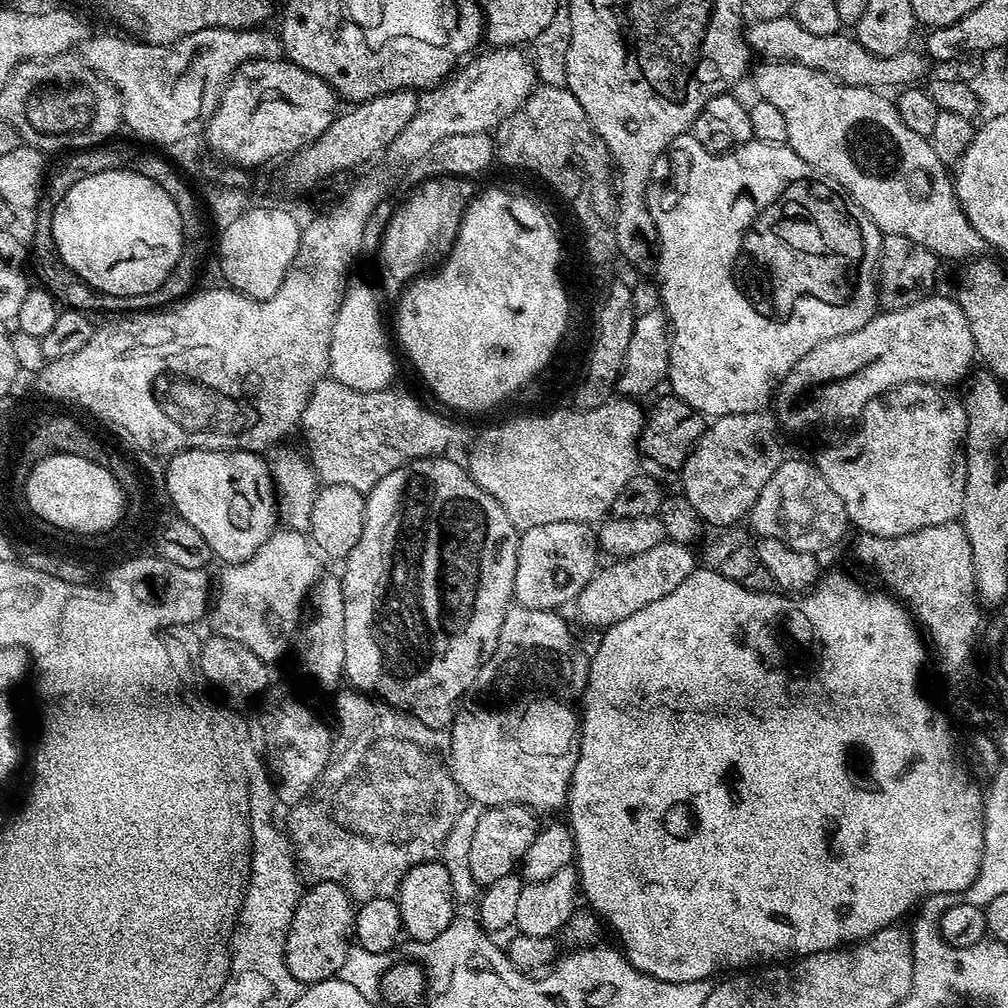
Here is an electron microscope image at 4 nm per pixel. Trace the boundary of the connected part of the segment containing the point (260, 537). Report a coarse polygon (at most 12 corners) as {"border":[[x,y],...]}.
{"border":[[186,448],[167,461],[175,515],[217,561],[277,527],[269,461]]}

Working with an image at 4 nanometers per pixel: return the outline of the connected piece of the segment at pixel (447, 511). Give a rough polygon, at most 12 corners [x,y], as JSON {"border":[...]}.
{"border":[[447,455],[366,493],[344,676],[447,729],[520,536]]}

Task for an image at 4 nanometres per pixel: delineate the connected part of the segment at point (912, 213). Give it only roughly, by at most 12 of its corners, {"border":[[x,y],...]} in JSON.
{"border":[[764,62],[787,147],[881,233],[985,255],[931,139],[871,88]]}

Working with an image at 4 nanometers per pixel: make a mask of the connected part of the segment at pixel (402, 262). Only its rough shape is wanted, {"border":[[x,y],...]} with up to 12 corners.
{"border":[[432,174],[397,203],[378,245],[385,297],[441,267],[467,176]]}

